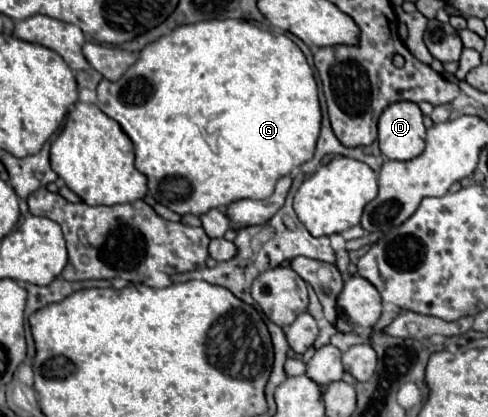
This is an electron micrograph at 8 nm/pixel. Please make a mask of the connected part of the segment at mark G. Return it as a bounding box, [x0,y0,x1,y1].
[98,19,320,215]

